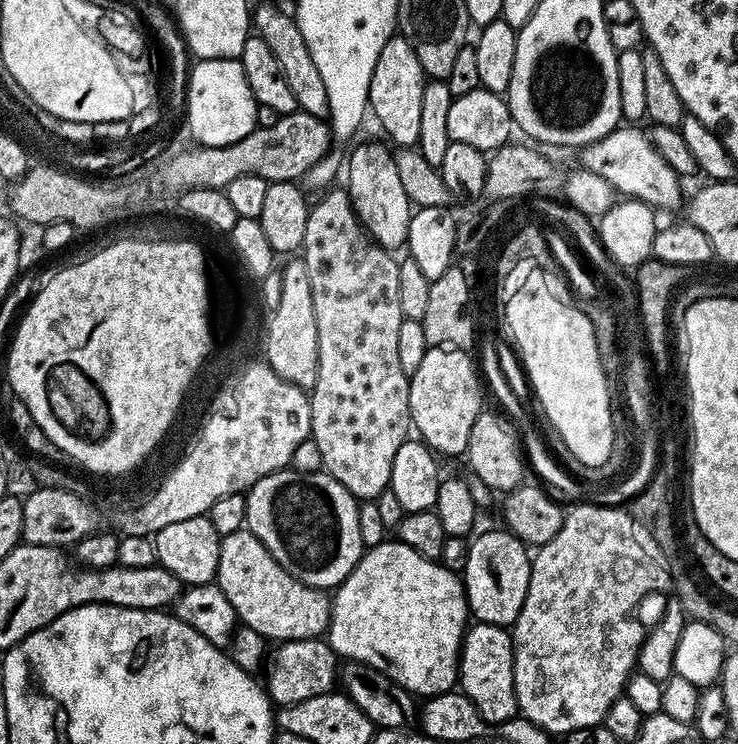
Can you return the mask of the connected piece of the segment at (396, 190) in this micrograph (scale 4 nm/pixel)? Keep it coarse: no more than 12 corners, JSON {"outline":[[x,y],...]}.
{"outline":[[393,149],[346,156],[356,217],[383,248],[403,249],[414,205]]}

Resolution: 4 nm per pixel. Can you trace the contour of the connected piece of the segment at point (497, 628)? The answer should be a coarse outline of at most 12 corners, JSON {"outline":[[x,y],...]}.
{"outline":[[473,623],[459,691],[489,726],[517,715],[512,633]]}

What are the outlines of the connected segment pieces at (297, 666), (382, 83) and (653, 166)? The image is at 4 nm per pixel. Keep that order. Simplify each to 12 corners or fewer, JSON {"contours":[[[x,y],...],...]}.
{"contours":[[[327,639],[285,640],[266,660],[273,705],[318,698],[338,684]],[[392,35],[374,62],[368,107],[387,139],[419,145],[422,62]],[[636,126],[587,144],[581,165],[654,210],[681,177]]]}

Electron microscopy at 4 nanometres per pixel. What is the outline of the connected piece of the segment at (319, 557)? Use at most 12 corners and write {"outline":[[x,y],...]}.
{"outline":[[327,472],[246,493],[246,528],[302,583],[335,590],[366,549]]}

